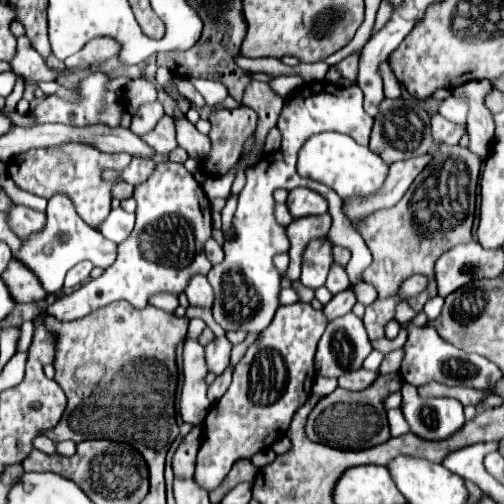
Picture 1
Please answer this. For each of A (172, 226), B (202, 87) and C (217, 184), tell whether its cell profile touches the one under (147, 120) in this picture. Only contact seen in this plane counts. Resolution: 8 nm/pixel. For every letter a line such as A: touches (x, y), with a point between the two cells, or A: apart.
A: apart
B: apart
C: apart

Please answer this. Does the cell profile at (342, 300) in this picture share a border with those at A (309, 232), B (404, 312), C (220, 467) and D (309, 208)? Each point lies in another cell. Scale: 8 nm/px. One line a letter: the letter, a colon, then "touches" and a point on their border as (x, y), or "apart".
A: apart
B: apart
C: touches (325, 315)
D: apart

